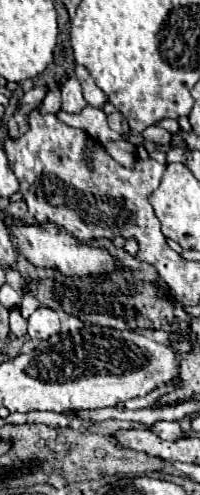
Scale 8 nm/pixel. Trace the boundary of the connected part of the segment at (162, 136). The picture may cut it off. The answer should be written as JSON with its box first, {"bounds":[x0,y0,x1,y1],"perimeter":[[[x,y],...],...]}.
{"bounds":[141,126,171,146],"perimeter":[[[151,126],[151,128],[145,128],[141,132],[141,136],[145,140],[161,140],[163,146],[167,146],[171,142],[171,132],[167,132],[165,128],[159,128],[159,126]]]}

